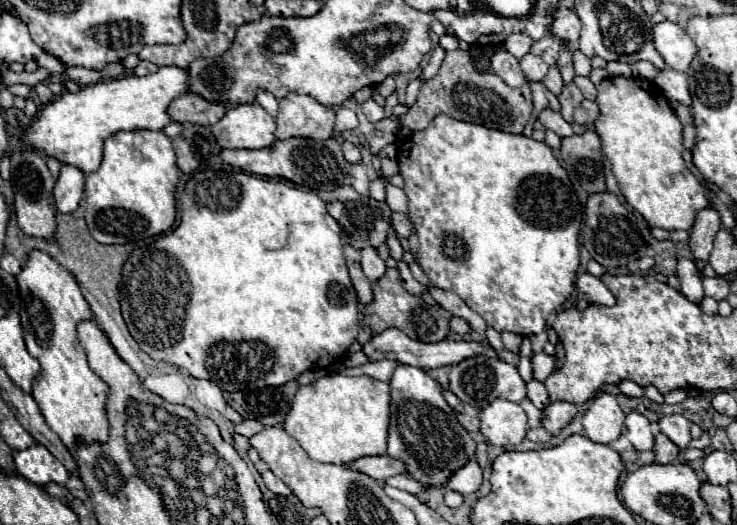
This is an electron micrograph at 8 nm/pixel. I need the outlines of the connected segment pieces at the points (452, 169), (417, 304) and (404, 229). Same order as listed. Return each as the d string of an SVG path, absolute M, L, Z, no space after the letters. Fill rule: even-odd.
M446 114L436 116L428 128L414 132L410 138L406 138L398 146L398 166L400 176L404 178L404 192L410 200L410 220L416 226L420 248L416 252L416 262L428 276L428 280L442 290L450 290L458 294L474 312L478 312L488 326L500 330L500 332L514 332L520 336L532 336L540 334L546 326L548 316L558 310L572 294L576 270L580 264L578 256L578 232L582 222L582 208L574 194L574 188L570 184L570 178L566 170L558 164L552 150L544 142L536 142L534 138L528 138L524 134L504 134L502 130L492 130L478 124L460 122L456 118L448 118Z
M388 268L386 274L374 284L374 300L364 308L364 324L372 328L372 332L380 334L386 328L398 328L402 330L406 336L414 338L414 340L422 340L422 342L440 342L444 340L450 330L448 330L448 320L450 320L450 312L446 312L444 308L434 308L428 306L422 298L418 296L410 296L402 282L400 282L400 272L398 268Z
M392 214L392 224L400 236L404 236L404 238L410 236L410 222L404 214Z

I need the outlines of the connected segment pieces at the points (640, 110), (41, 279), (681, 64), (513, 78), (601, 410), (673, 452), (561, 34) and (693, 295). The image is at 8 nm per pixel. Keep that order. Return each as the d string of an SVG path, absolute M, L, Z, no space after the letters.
M604 78L598 84L600 116L594 122L594 128L602 140L602 150L612 164L612 172L618 180L618 188L626 202L638 210L650 226L672 230L690 230L694 224L694 216L698 210L708 206L708 198L700 182L692 172L686 172L686 164L682 160L682 122L676 118L664 94L656 84L648 84L642 78Z
M34 250L34 252L30 252L30 256L28 256L22 272L16 276L16 280L20 286L20 298L22 298L20 316L22 316L26 348L40 362L40 376L32 384L32 396L34 396L42 416L46 418L48 426L60 436L60 440L64 442L64 446L70 452L76 450L80 440L86 444L92 444L92 442L104 444L108 440L108 420L106 420L106 412L104 412L108 388L106 388L106 384L100 384L100 378L90 370L88 360L86 360L86 352L80 346L80 340L76 334L76 326L82 320L94 318L76 278L64 266L60 266L54 258L50 258L44 252Z
M664 20L652 28L654 46L664 58L666 66L678 72L686 72L692 58L696 56L696 46L688 38L688 32L670 20Z
M498 50L492 58L492 70L496 76L500 76L508 86L524 86L528 80L524 78L522 70L520 70L520 64L518 64L518 58L514 58L512 54L508 54L506 50Z
M600 392L582 418L584 436L598 444L610 444L622 434L624 412L612 394Z
M656 434L654 452L656 452L656 462L660 462L660 464L672 464L678 458L680 448L674 442L670 442L664 434Z
M556 6L556 10L552 10L548 32L558 36L560 40L564 40L566 44L570 44L570 46L578 44L580 28L582 28L582 22L574 10L562 8L562 6Z
M680 258L676 274L678 274L680 284L682 284L682 294L688 300L692 300L694 304L700 304L700 300L704 298L704 290L702 290L700 270L696 268L696 264L690 258Z

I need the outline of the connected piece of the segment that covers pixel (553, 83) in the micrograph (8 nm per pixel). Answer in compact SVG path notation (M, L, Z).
M550 66L550 72L546 74L546 78L544 78L544 84L546 84L546 88L552 92L552 94L560 94L562 92L562 78L560 78L560 72L558 72L558 68L556 66Z

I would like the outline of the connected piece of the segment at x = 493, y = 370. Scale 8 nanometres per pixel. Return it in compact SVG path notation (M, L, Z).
M482 354L476 358L466 358L464 362L452 366L448 386L462 402L468 402L476 408L486 408L496 398L504 398L510 402L520 402L526 398L526 382L518 374L518 368L502 358L484 358Z

